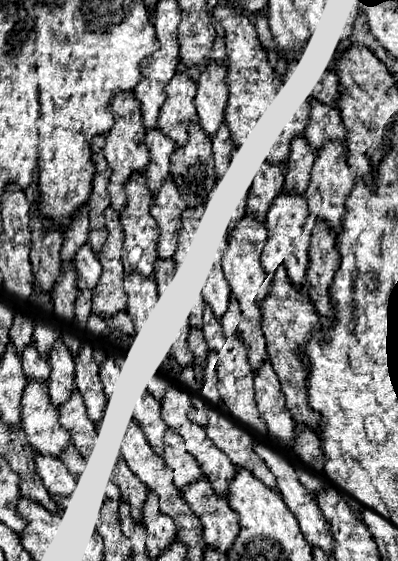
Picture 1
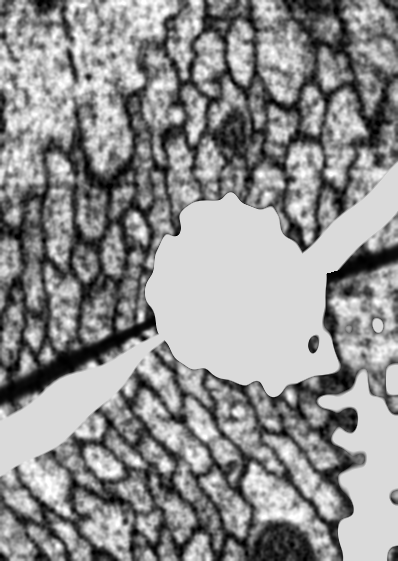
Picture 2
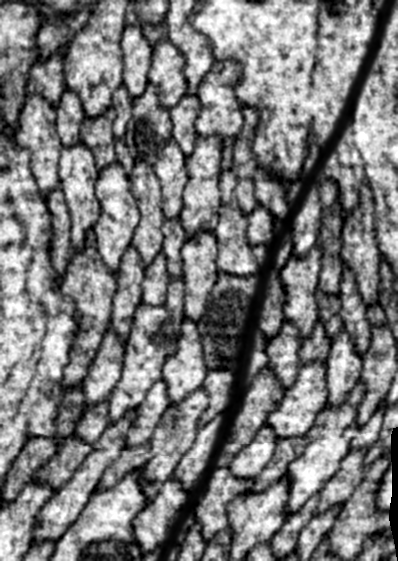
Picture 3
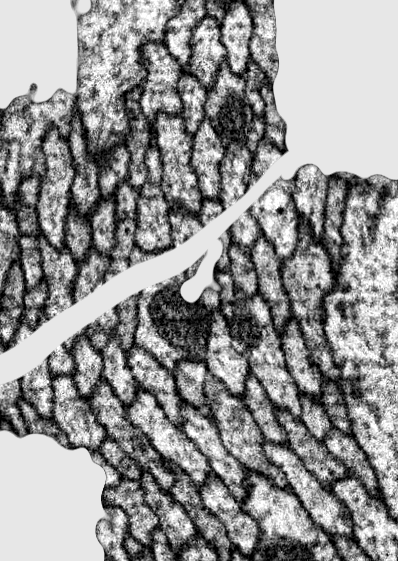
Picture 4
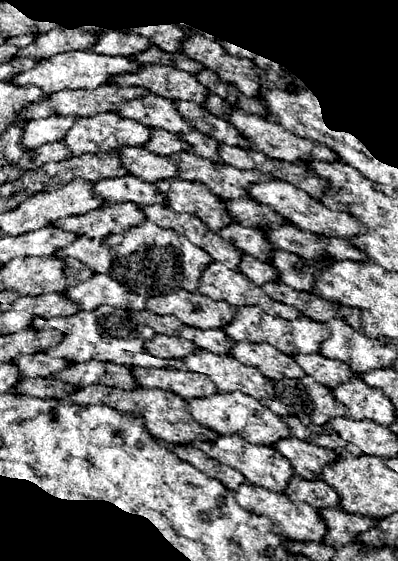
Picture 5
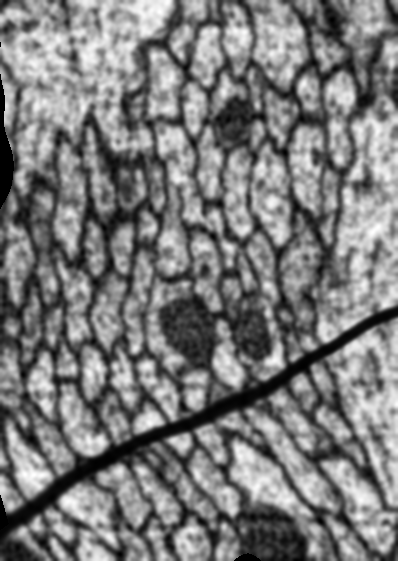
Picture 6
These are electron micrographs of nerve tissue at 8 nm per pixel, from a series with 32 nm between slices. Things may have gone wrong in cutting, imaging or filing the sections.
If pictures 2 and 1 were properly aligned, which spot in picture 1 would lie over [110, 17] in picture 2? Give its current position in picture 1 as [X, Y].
[82, 56]

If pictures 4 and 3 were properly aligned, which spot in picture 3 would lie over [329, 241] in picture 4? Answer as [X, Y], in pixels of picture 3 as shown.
[66, 246]

